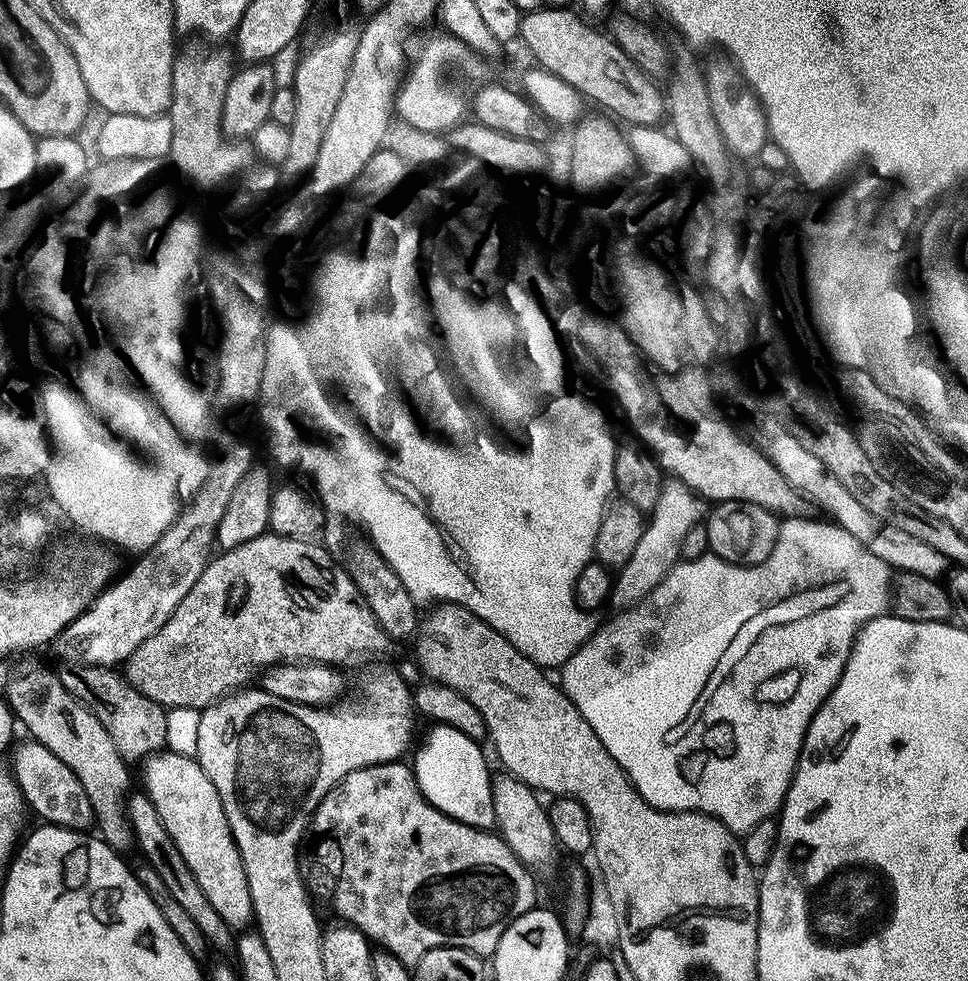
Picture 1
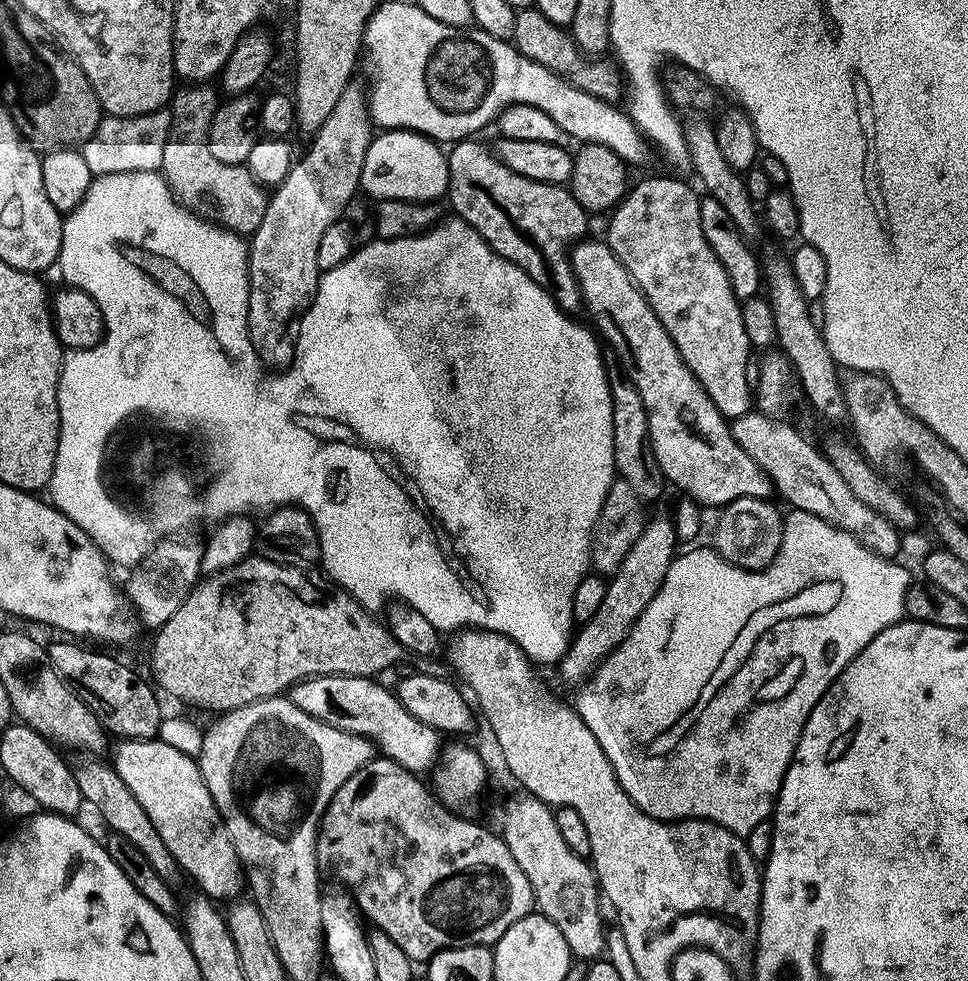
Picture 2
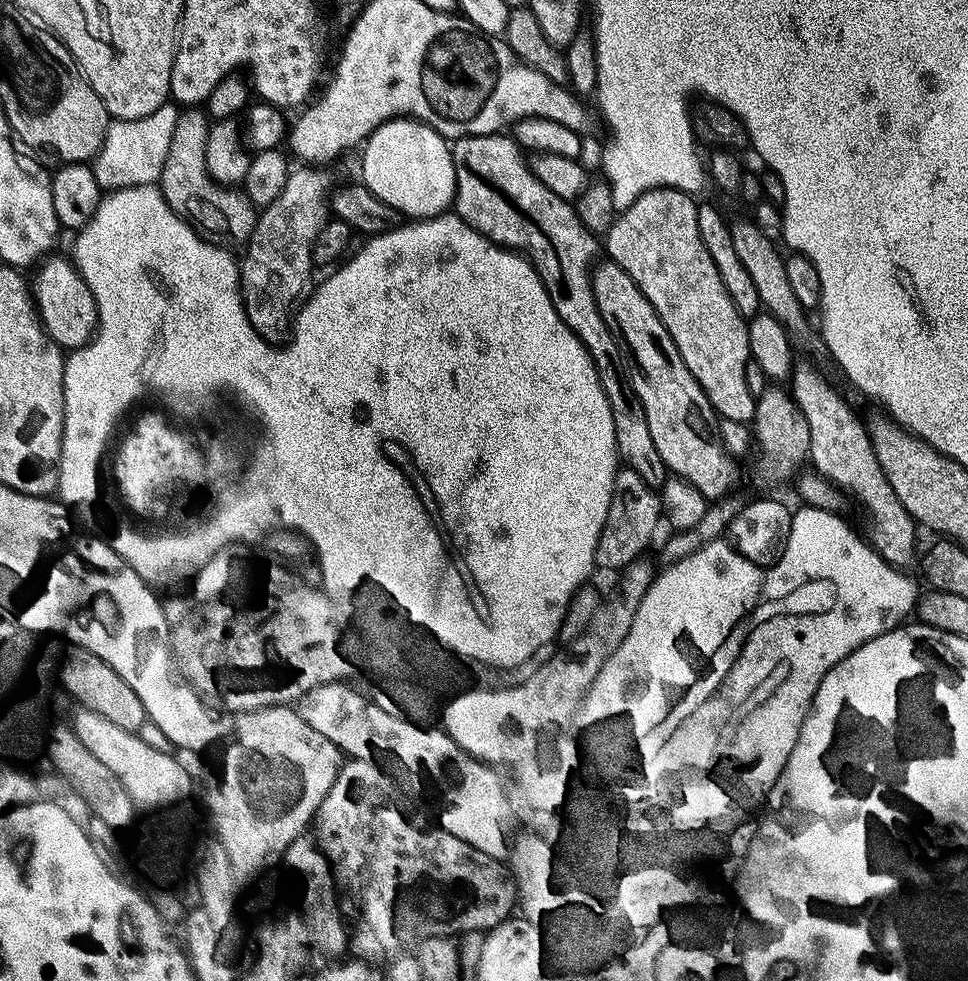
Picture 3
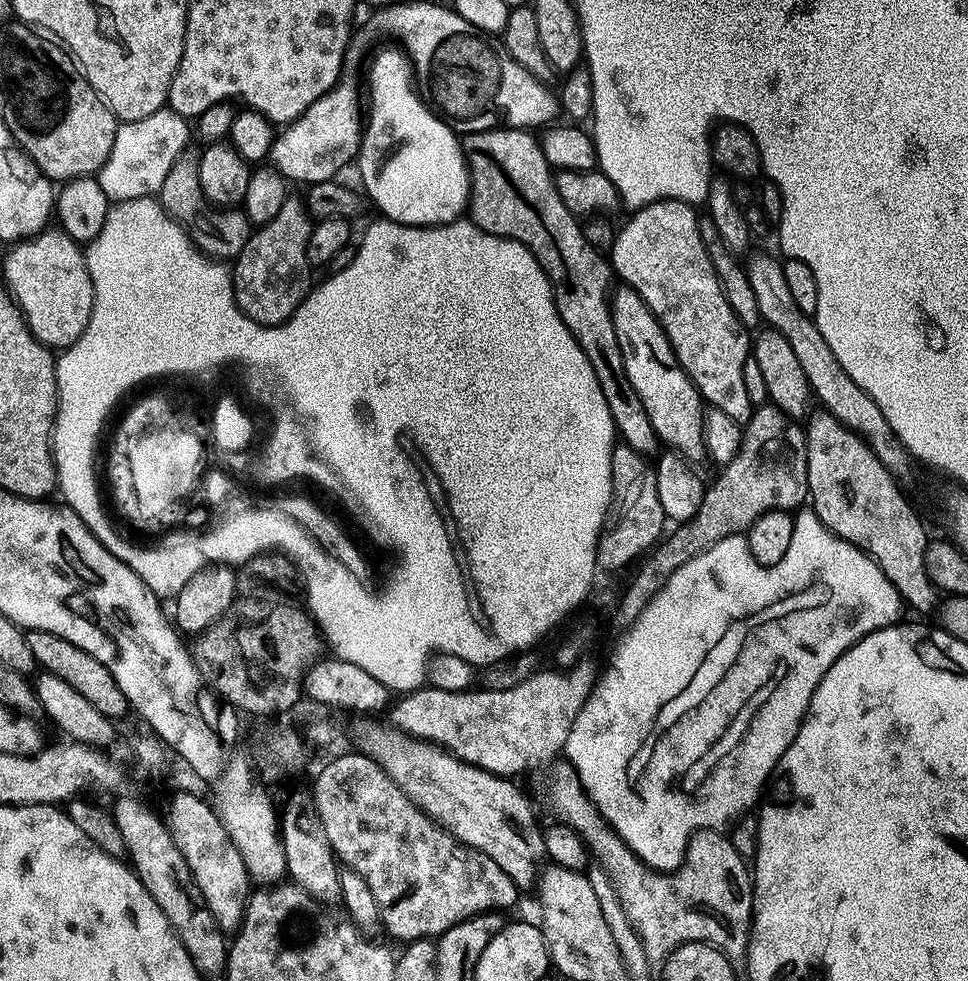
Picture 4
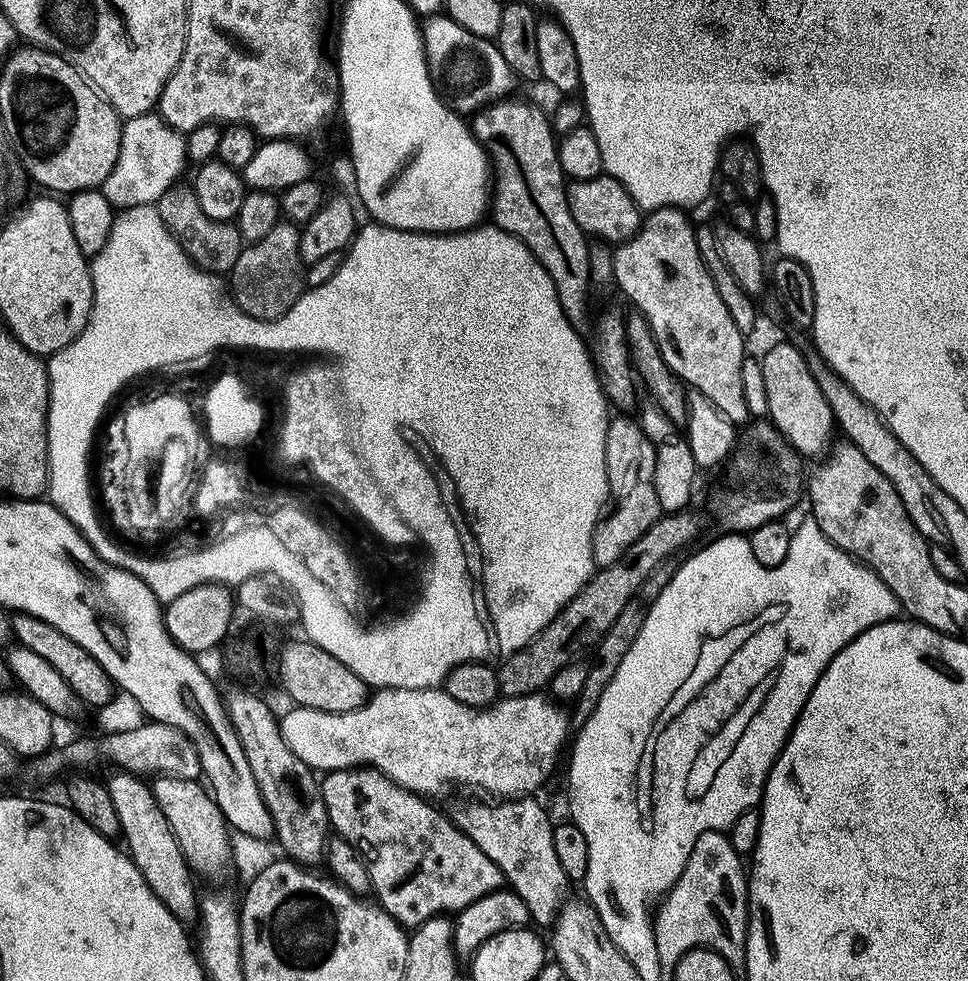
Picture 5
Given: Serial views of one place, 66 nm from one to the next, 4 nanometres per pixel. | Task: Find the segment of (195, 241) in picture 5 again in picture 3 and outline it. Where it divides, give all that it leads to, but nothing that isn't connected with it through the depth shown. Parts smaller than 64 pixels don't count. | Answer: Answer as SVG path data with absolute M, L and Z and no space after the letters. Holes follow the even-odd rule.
M188 106L179 113L158 187L170 210L174 210L181 220L209 237L219 238L221 241L229 240L224 242L240 246L250 238L254 230L258 209L239 187L225 186L210 178L204 157L209 123L209 117L199 107Z

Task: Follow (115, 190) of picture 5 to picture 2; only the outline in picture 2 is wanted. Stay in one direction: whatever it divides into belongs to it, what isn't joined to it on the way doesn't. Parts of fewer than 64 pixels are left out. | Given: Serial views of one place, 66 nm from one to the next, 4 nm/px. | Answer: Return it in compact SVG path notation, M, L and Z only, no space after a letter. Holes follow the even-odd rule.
M160 109L146 115L110 116L105 115L95 134L81 145L80 151L94 176L107 173L157 171L162 162L165 144L168 141L171 113Z

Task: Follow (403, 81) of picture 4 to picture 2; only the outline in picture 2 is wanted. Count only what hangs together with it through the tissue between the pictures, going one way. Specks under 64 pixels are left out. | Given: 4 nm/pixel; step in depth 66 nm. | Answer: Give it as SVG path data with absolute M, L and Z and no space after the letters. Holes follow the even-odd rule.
M384 130L366 150L360 175L361 189L377 200L418 200L436 202L448 190L448 157L437 141L418 132ZM440 196L440 197L439 197Z

